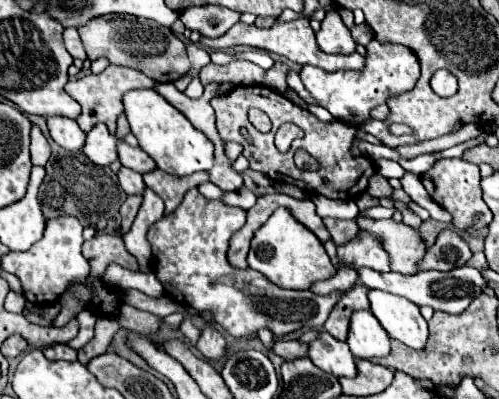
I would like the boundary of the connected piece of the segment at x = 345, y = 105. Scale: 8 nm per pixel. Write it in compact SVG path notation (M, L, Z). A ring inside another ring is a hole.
M370 40L366 46L366 64L362 70L338 70L324 72L316 66L304 66L300 78L306 90L338 120L360 126L366 118L370 118L370 110L378 104L384 104L390 94L408 92L416 80L420 78L420 66L412 50L400 44L381 43Z

